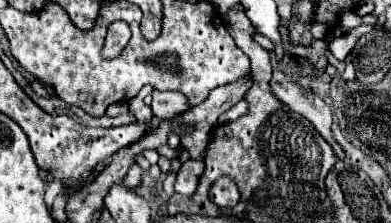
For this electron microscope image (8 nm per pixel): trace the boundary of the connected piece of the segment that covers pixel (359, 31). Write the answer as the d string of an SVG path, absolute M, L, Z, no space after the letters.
M361 24L361 26L357 26L357 28L349 30L345 36L341 36L341 38L333 38L331 44L329 44L331 54L333 54L337 60L343 62L343 60L347 58L347 54L351 52L351 48L355 46L355 42L357 42L363 34L367 34L369 30L371 30L369 24Z

